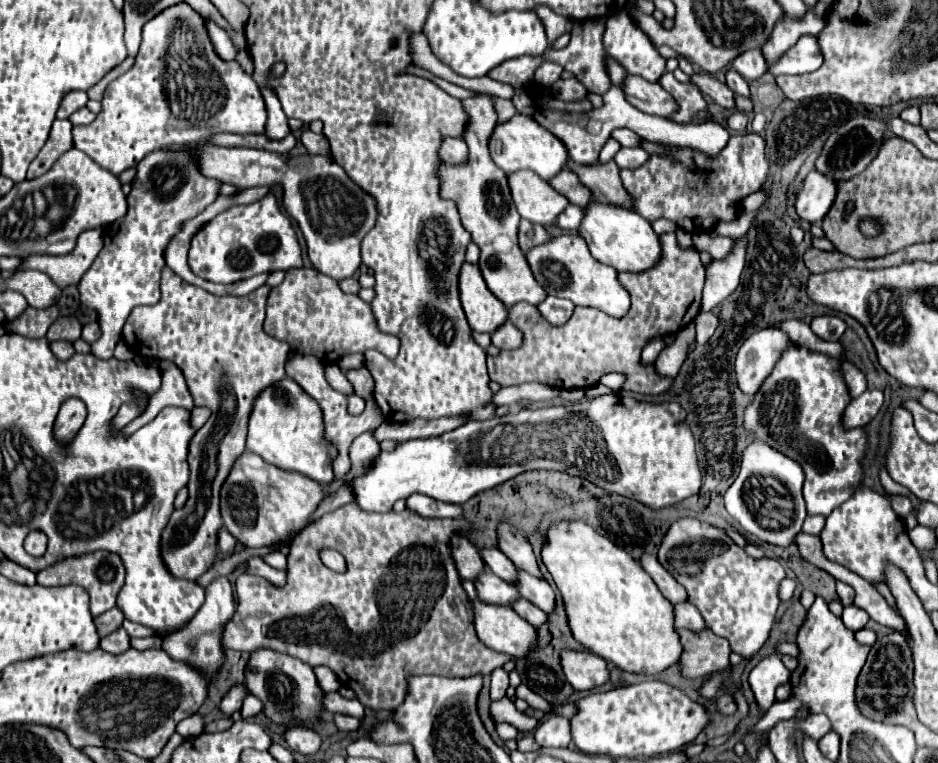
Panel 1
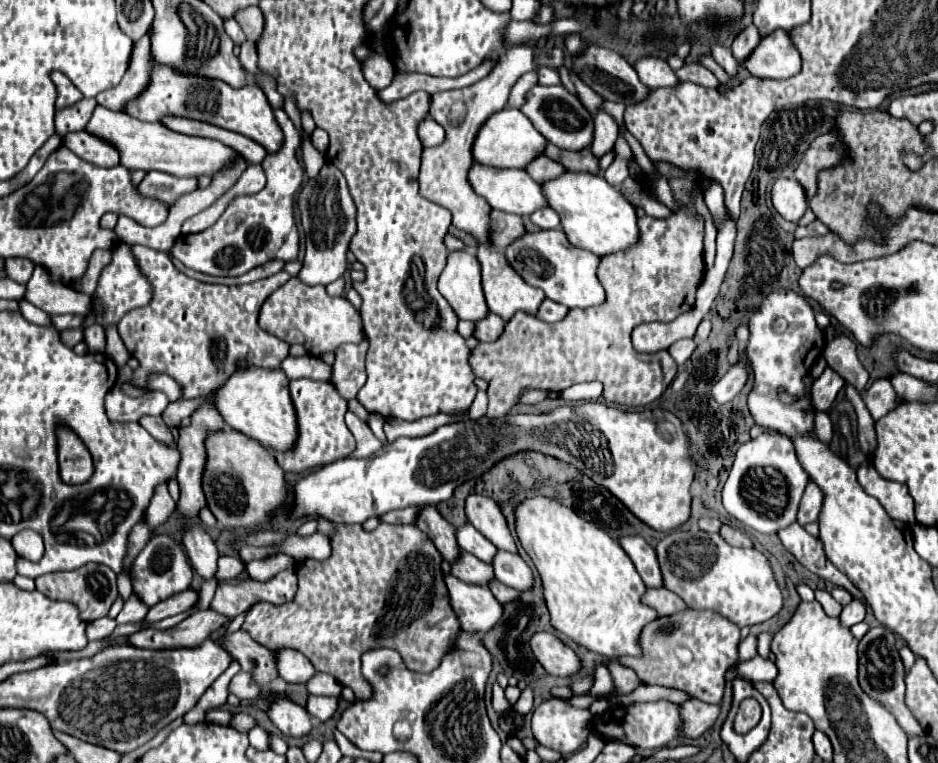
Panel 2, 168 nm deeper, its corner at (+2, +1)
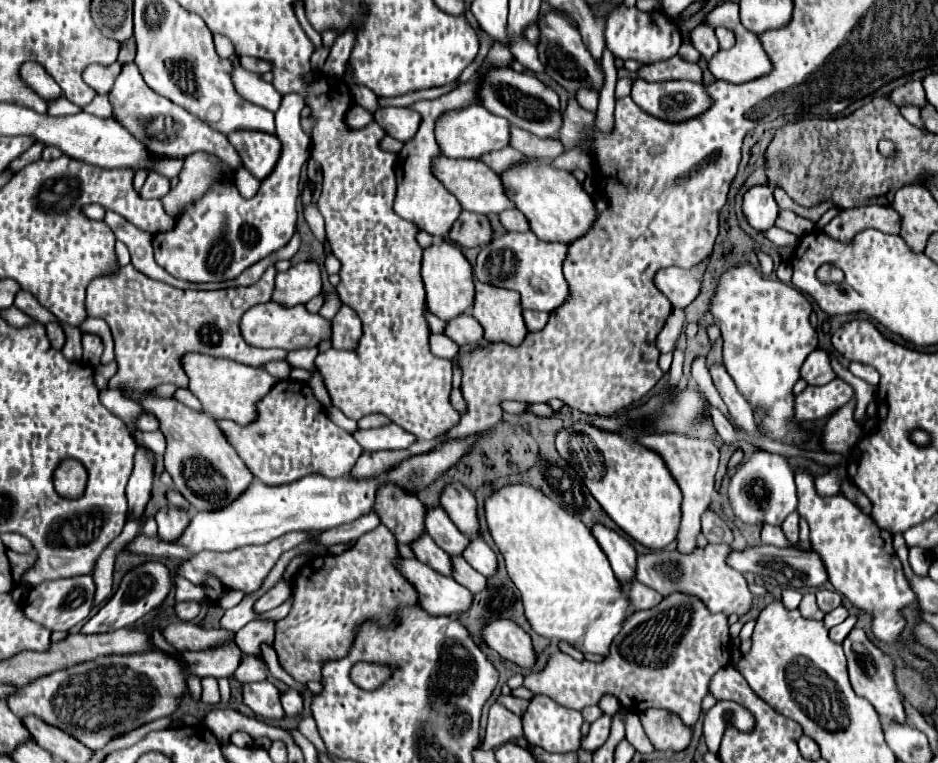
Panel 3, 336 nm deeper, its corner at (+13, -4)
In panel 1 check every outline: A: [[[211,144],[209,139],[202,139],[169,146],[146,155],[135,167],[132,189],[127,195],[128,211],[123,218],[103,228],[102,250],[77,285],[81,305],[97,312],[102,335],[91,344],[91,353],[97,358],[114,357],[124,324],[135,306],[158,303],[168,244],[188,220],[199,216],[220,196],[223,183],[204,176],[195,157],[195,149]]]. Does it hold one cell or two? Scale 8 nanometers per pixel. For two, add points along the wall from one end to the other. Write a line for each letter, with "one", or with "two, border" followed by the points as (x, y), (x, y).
A: one

